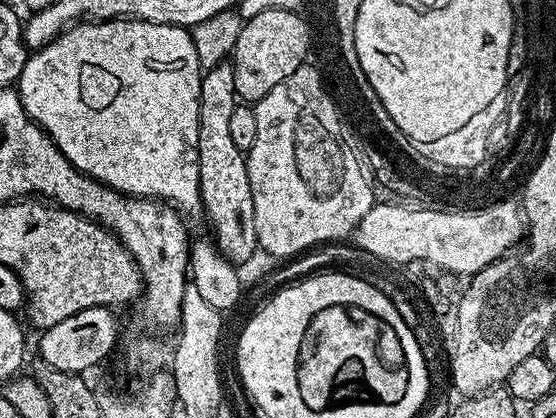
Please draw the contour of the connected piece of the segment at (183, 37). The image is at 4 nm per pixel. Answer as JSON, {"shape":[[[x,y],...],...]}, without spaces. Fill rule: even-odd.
{"shape":[[[144,20],[72,24],[44,48],[30,53],[17,81],[27,116],[35,121],[79,172],[127,196],[145,196],[172,205],[190,218],[202,209],[199,193],[197,110],[203,77],[191,32]]]}

